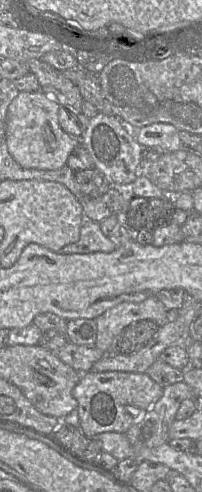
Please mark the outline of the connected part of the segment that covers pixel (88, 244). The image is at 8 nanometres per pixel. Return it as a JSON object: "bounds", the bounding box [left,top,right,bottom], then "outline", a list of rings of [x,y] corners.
{"bounds":[59,220,115,254],"outline":[[[85,220],[80,229],[79,240],[63,247],[59,252],[63,254],[108,253],[115,249],[110,238],[102,233],[99,223]]]}

